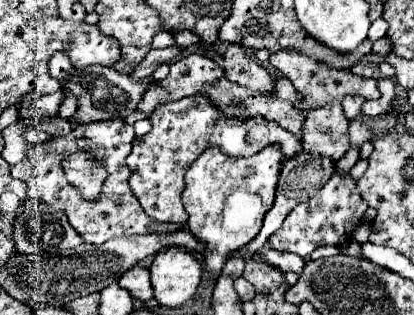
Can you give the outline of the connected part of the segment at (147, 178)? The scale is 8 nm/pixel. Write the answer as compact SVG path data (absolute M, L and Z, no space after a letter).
M188 97L170 105L160 105L150 115L152 129L140 139L134 139L132 151L126 157L130 169L130 189L140 201L142 209L160 223L186 223L186 211L182 207L184 175L188 167L204 153L204 149L216 145L228 157L252 157L270 145L280 145L286 157L294 157L302 151L300 141L286 133L272 121L230 121L210 105L204 97Z

